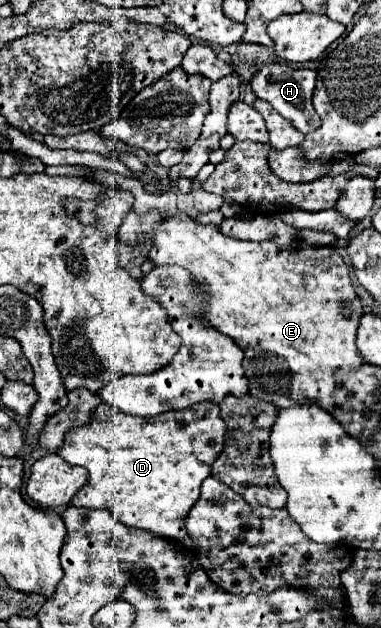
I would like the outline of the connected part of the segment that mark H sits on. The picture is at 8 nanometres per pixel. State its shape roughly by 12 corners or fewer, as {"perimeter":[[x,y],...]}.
{"perimeter":[[267,63],[253,75],[259,99],[301,133],[319,127],[313,69]]}

